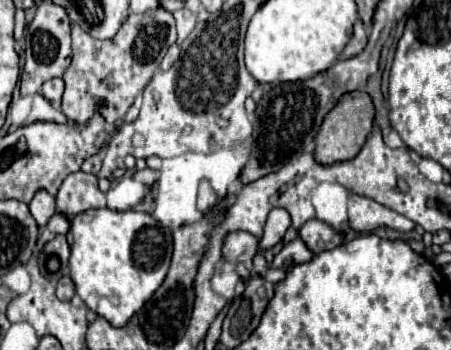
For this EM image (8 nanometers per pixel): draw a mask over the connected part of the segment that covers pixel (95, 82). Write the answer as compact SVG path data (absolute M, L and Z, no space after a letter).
M159 7L143 15L129 15L125 25L113 39L97 41L73 25L73 61L63 75L63 113L73 123L87 123L95 113L103 115L107 123L115 123L133 105L133 99L149 83L159 69L169 45L177 39L173 15Z

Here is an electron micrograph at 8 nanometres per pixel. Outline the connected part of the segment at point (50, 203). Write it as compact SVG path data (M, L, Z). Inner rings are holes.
M39 191L39 193L35 193L33 201L29 203L29 209L31 209L31 215L37 221L39 229L45 229L45 225L49 223L49 219L57 213L57 209L55 209L55 197L51 197L45 191Z

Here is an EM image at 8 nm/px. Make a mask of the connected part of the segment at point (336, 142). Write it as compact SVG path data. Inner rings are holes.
M365 91L345 93L345 97L341 97L341 101L327 113L321 131L317 133L317 147L315 147L317 161L321 161L323 165L331 165L335 161L353 159L363 147L367 133L371 131L373 119L375 119L375 107L369 93Z

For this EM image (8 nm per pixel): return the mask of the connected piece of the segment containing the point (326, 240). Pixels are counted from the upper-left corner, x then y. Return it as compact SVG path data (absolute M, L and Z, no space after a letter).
M309 219L301 229L299 229L299 237L301 241L309 247L309 251L313 251L315 255L319 251L327 251L327 249L335 249L341 243L341 237L337 231L333 231L329 225L325 225L323 221L317 219Z

